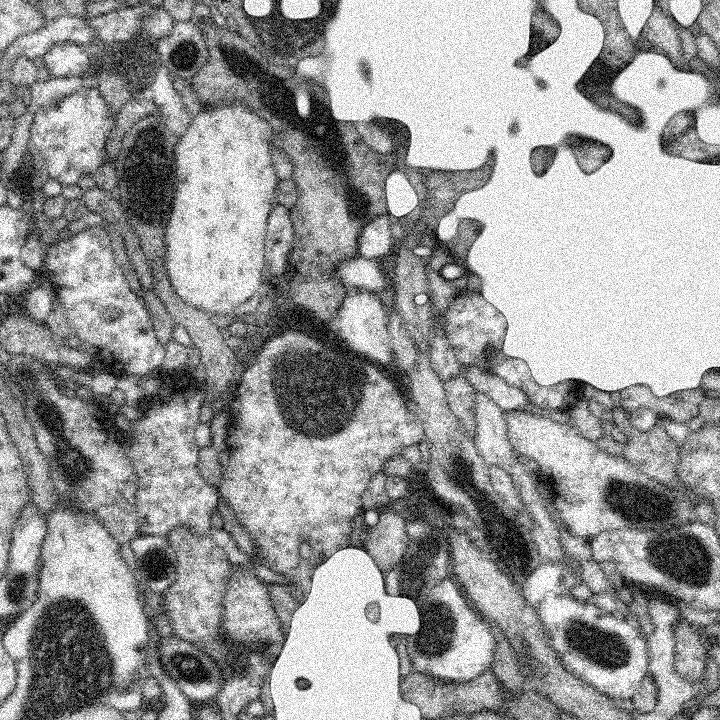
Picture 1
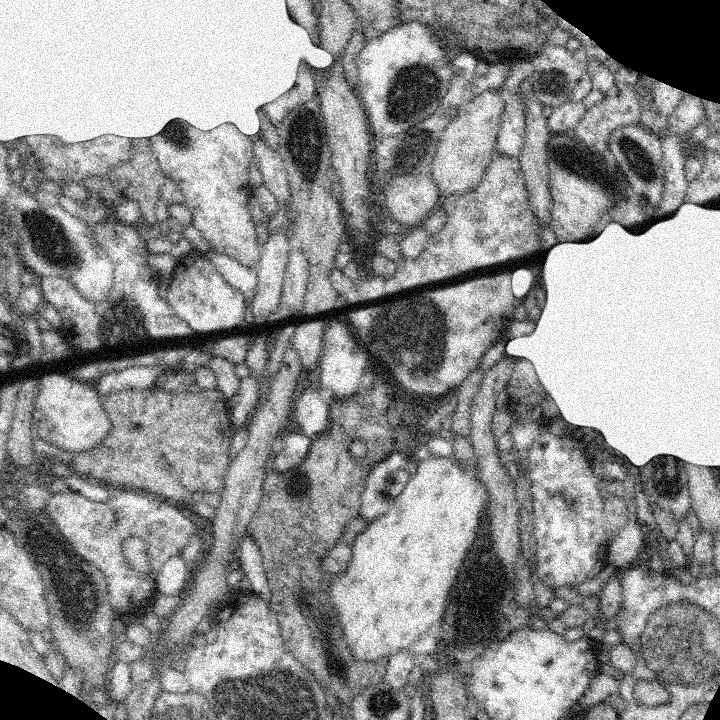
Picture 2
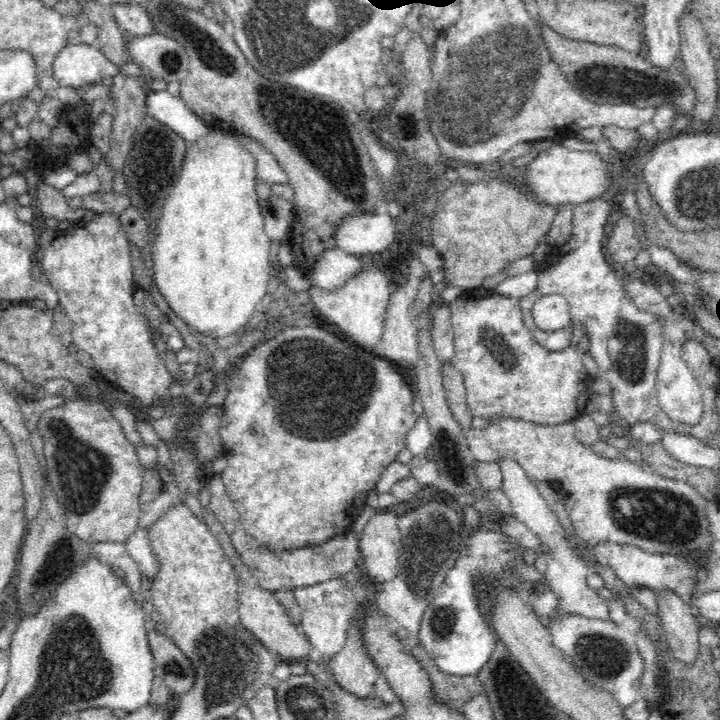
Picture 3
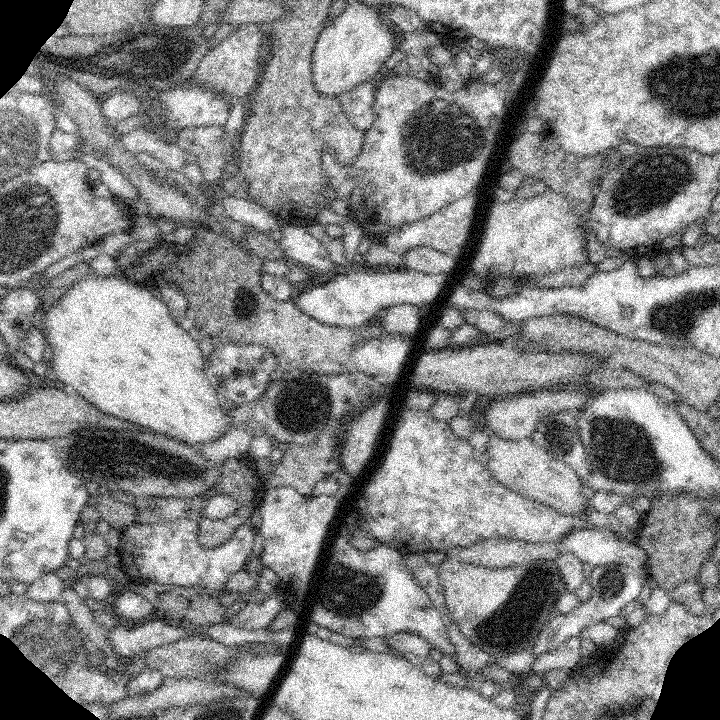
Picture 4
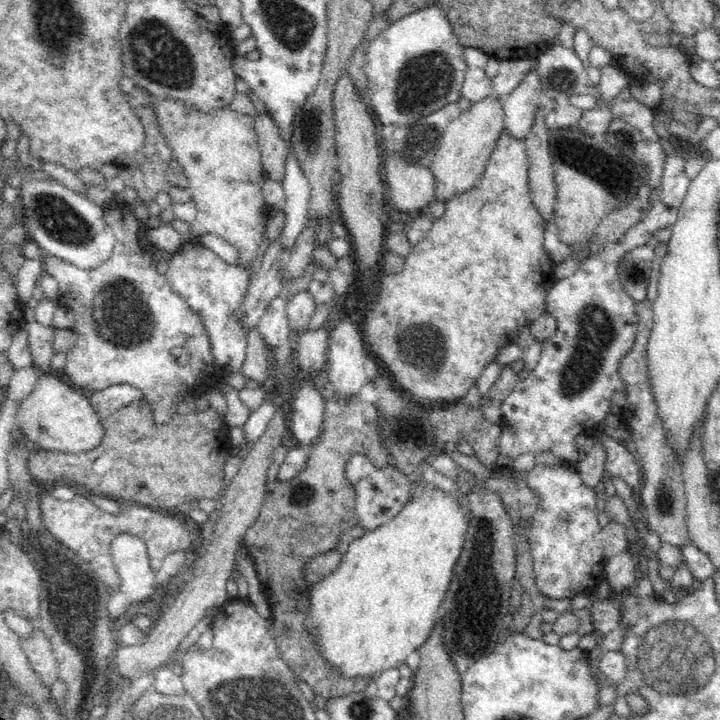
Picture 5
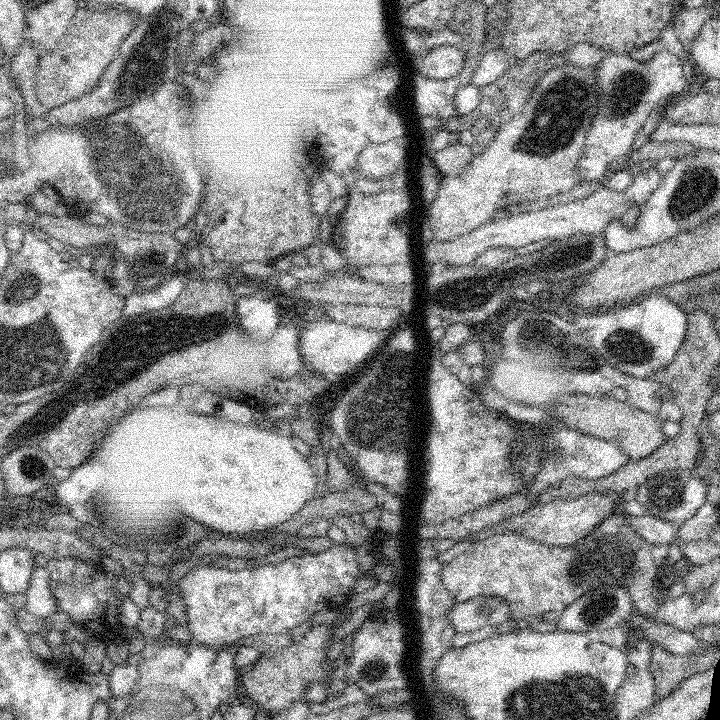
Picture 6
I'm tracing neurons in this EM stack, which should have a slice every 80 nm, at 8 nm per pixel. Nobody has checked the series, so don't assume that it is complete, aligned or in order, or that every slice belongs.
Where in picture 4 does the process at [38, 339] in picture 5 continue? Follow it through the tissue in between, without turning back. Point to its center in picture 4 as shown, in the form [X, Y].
[357, 105]

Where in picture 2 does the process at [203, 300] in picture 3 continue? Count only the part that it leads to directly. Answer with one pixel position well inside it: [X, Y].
[396, 583]

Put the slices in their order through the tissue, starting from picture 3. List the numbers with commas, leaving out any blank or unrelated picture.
3, 6, 1, 2, 5, 4

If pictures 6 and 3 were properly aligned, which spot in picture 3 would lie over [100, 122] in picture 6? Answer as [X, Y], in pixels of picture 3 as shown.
[529, 45]

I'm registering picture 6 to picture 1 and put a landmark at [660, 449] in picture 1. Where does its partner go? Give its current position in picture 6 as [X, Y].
[496, 91]

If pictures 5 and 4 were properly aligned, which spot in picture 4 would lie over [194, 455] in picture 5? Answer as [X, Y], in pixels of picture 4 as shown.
[295, 191]

